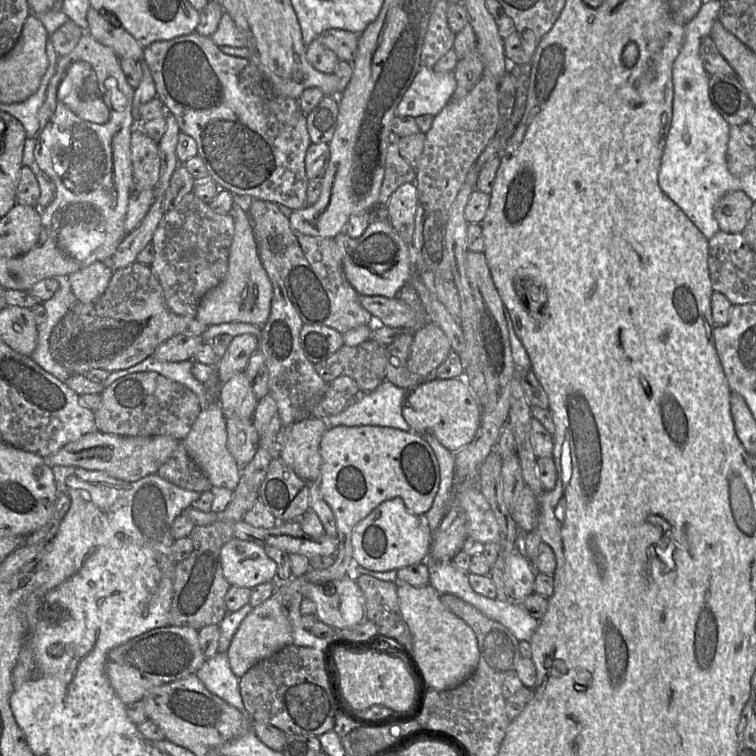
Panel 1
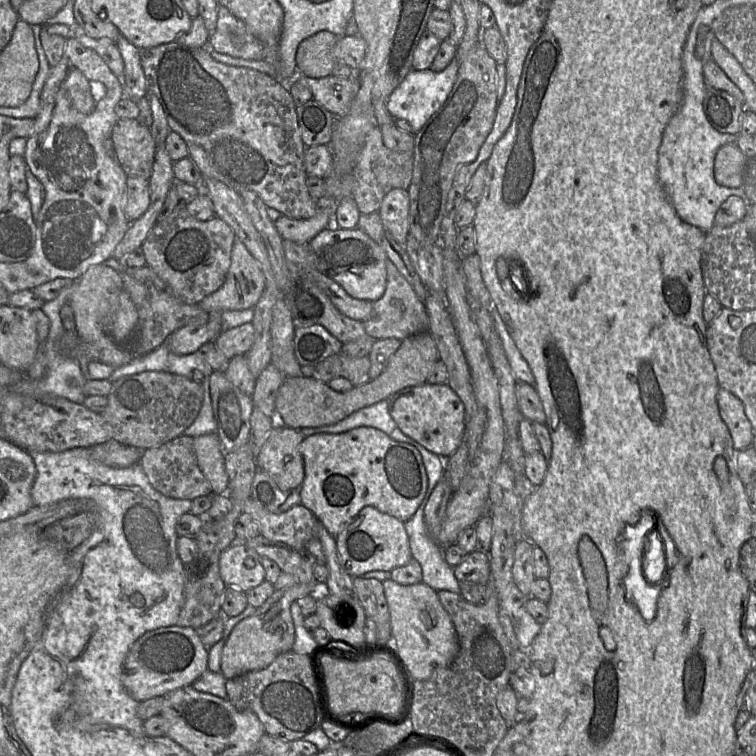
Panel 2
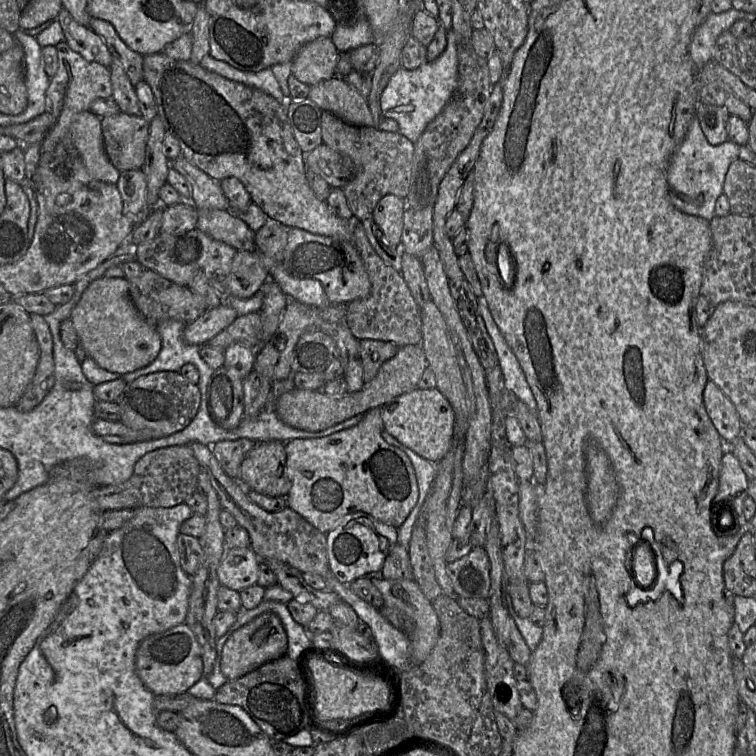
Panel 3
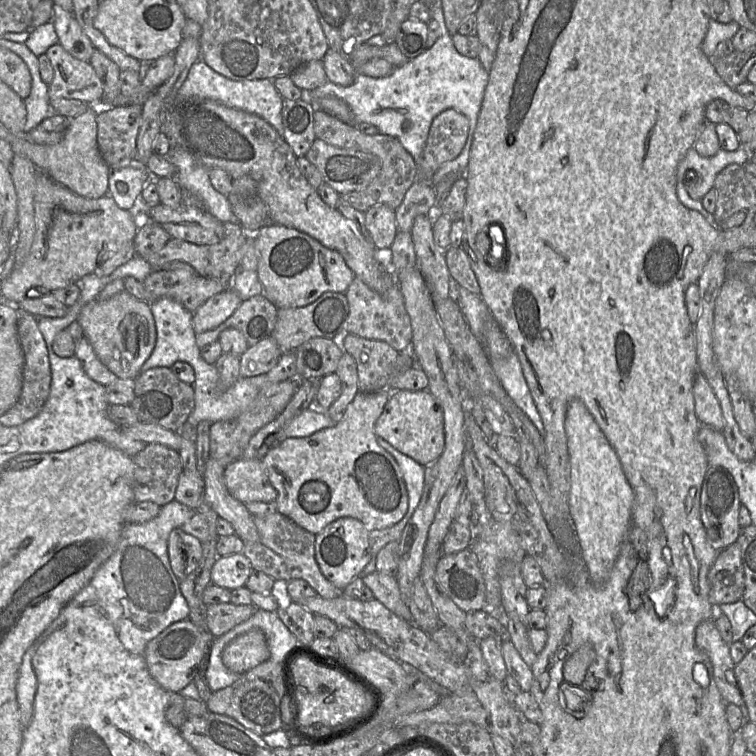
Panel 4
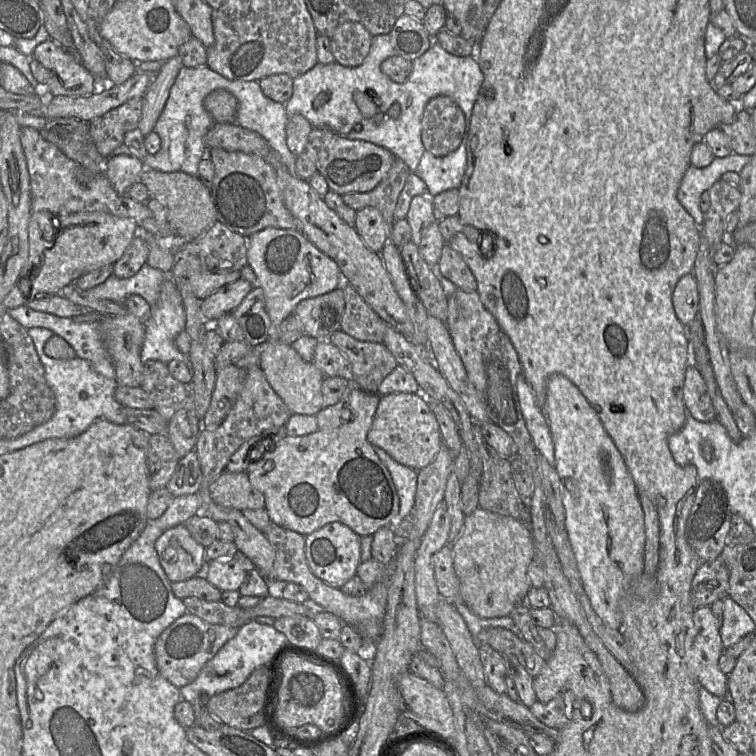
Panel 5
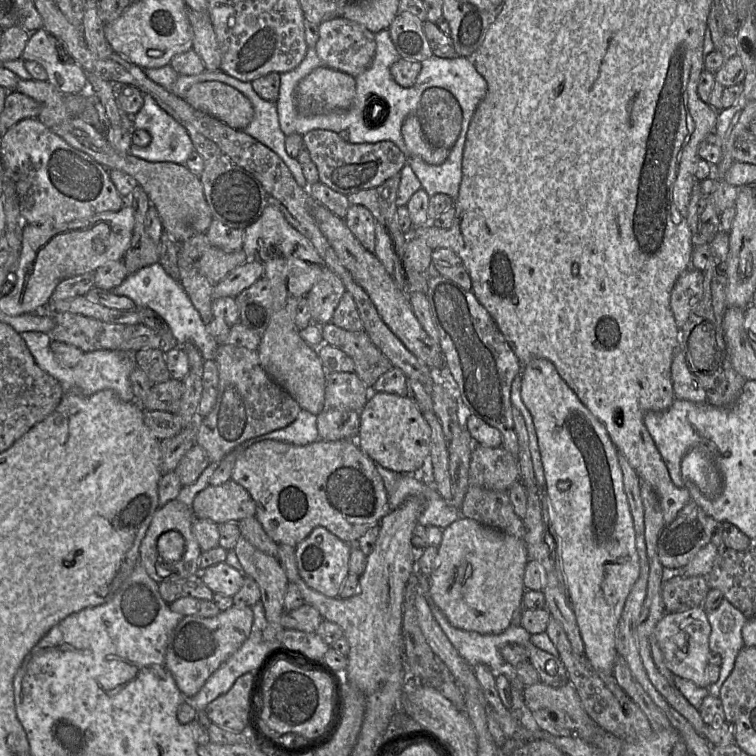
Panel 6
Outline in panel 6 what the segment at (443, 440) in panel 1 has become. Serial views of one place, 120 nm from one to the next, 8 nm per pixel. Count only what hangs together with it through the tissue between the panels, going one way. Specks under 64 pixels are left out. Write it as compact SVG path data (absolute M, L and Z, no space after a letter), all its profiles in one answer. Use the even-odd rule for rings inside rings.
M371 389L360 413L356 442L375 464L401 474L414 474L430 463L430 439L431 428L423 412L409 396Z

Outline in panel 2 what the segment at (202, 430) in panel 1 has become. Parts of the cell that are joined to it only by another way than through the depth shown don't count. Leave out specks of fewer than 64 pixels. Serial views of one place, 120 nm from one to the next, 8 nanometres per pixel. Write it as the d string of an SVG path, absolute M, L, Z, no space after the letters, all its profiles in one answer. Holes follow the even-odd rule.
M218 434L194 438L194 452L198 465L212 487L214 494L228 494L229 477L225 469L225 451Z

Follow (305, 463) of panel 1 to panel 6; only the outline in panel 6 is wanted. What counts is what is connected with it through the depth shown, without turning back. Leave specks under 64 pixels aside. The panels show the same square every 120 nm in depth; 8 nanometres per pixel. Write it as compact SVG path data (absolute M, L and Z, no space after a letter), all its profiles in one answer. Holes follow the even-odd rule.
M233 480L223 484L209 484L193 500L192 512L196 519L207 519L218 525L256 517L256 503L249 492Z

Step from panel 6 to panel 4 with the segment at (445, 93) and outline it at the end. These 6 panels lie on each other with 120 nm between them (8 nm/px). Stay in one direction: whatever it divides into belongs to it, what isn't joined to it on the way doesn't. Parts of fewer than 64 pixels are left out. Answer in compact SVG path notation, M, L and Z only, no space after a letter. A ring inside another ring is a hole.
M450 108L433 120L422 155L417 163L418 179L431 183L434 173L445 162L455 159L466 143L469 119Z

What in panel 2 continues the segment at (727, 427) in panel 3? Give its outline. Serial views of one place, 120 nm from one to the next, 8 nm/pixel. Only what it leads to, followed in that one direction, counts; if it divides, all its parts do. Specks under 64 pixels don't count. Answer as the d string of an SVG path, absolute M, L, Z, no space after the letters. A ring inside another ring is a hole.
M719 387L717 404L719 414L729 429L734 447L737 450L751 447L755 432L745 414L742 401L730 391Z

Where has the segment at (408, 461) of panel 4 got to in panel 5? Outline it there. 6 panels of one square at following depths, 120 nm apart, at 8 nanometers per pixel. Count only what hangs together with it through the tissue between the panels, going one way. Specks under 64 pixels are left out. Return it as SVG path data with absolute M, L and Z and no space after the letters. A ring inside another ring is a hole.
M377 446L374 449L388 468L396 487L400 500L398 518L410 517L415 504L418 471L397 462L384 449Z

